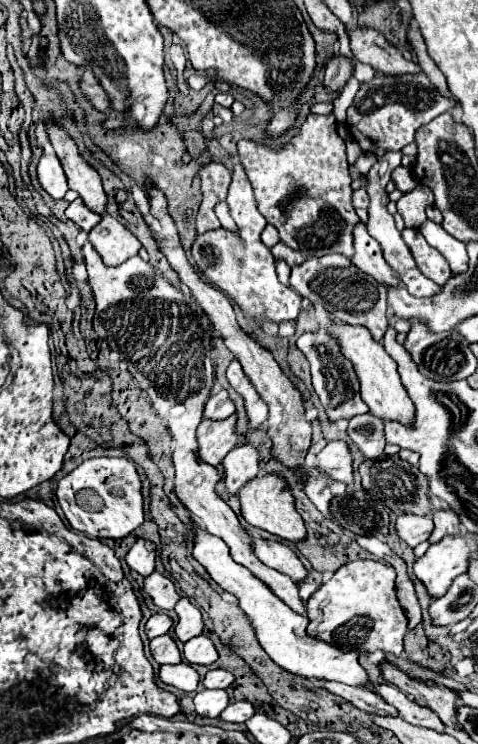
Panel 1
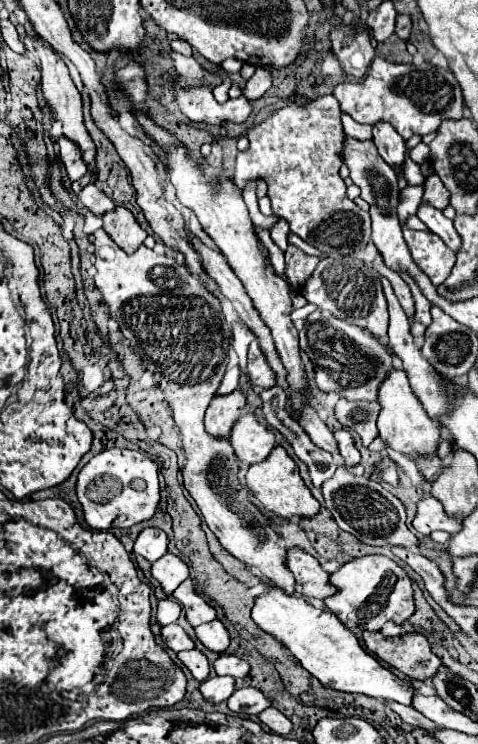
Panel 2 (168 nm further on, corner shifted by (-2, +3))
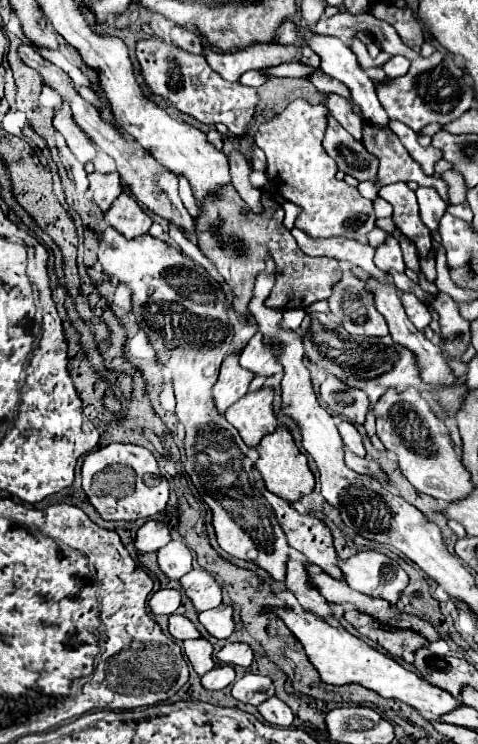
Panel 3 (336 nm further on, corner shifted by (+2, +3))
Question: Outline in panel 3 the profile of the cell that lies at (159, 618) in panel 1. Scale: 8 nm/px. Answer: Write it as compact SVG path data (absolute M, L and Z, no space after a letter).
M157 590L149 600L151 612L155 616L159 616L159 614L165 614L165 616L175 614L179 604L181 604L181 592L179 590Z

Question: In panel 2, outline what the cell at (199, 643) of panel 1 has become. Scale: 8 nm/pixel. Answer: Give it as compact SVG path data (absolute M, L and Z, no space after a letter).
M215 618L215 620L207 622L207 624L199 624L195 628L195 634L197 634L197 640L203 646L207 646L209 650L219 652L219 654L225 652L225 648L229 646L229 640L231 640L229 630L225 628L225 624L219 618Z

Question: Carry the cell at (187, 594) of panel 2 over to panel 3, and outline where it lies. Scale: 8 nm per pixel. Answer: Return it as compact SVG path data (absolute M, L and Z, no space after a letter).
M201 568L187 572L179 580L179 584L181 584L183 594L193 602L197 612L213 610L221 604L221 586L213 580L211 574L207 574Z

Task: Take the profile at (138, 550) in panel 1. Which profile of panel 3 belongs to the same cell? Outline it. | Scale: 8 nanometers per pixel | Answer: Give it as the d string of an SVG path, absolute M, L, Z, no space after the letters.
M149 520L137 530L135 550L139 550L139 552L157 552L169 540L171 540L171 536L167 538L167 526L159 520Z

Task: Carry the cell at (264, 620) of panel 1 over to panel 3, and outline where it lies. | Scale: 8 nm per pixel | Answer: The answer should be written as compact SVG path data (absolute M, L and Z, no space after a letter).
M267 606L263 612L275 614L285 622L285 626L297 636L297 640L303 644L309 662L319 672L321 680L331 686L347 686L347 684L361 684L363 688L369 688L377 694L381 694L387 700L399 700L417 712L421 712L423 718L439 718L445 712L451 712L461 702L455 700L449 692L429 684L427 680L419 678L415 672L405 670L401 664L397 664L391 656L371 648L361 638L349 634L341 626L331 626L327 620L321 620L317 614L311 614L307 610L293 610L291 606Z

